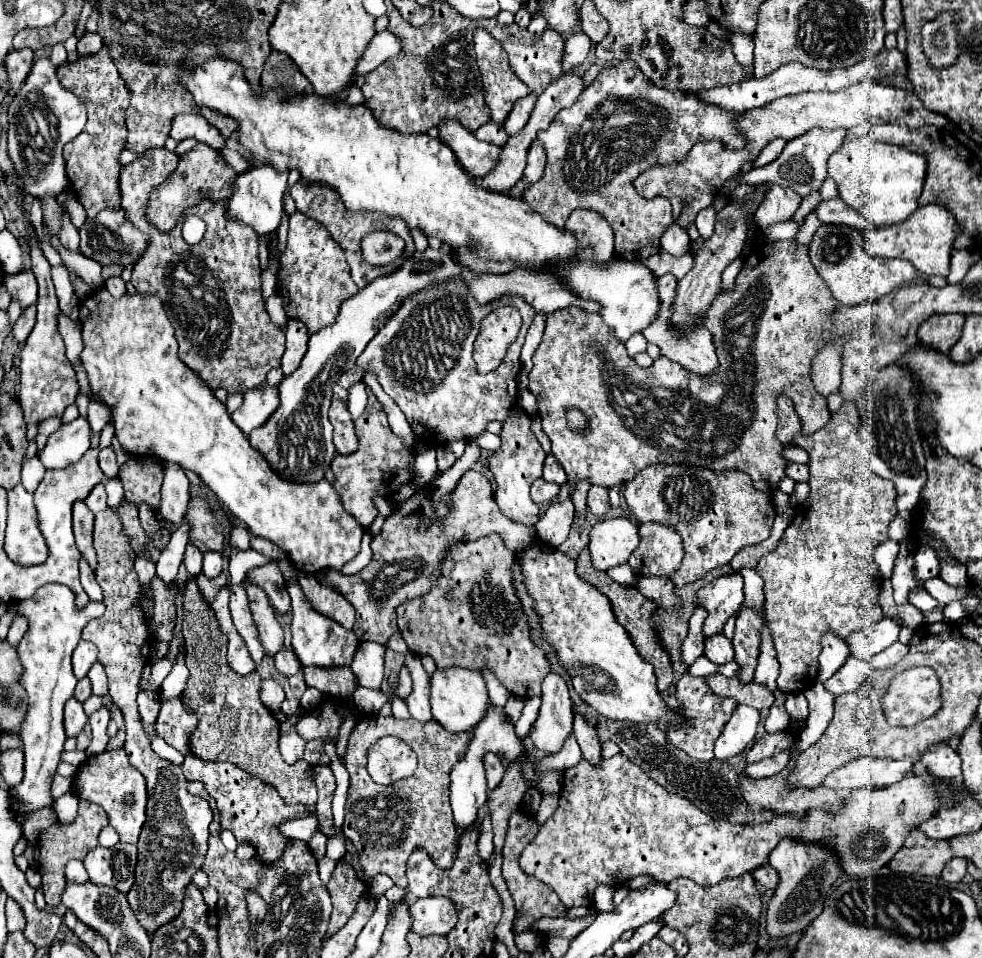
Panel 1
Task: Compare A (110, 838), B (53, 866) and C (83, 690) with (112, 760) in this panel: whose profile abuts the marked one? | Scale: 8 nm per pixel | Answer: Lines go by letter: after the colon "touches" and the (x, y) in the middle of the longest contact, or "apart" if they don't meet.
A: touches (115, 831)
B: touches (99, 805)
C: apart

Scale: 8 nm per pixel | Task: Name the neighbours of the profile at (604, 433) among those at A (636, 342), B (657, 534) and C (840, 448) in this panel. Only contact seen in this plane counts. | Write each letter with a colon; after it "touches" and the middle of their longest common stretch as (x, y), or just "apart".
A: touches (626, 350)
B: apart
C: touches (797, 415)

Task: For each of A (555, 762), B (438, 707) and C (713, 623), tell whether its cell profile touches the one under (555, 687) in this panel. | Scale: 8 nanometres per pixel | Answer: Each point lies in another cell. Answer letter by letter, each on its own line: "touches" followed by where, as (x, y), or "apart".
A: touches (559, 750)
B: apart
C: apart

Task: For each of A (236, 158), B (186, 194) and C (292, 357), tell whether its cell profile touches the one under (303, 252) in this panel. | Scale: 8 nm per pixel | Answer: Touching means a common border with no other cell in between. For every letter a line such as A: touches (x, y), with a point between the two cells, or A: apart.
A: apart
B: apart
C: touches (301, 323)

